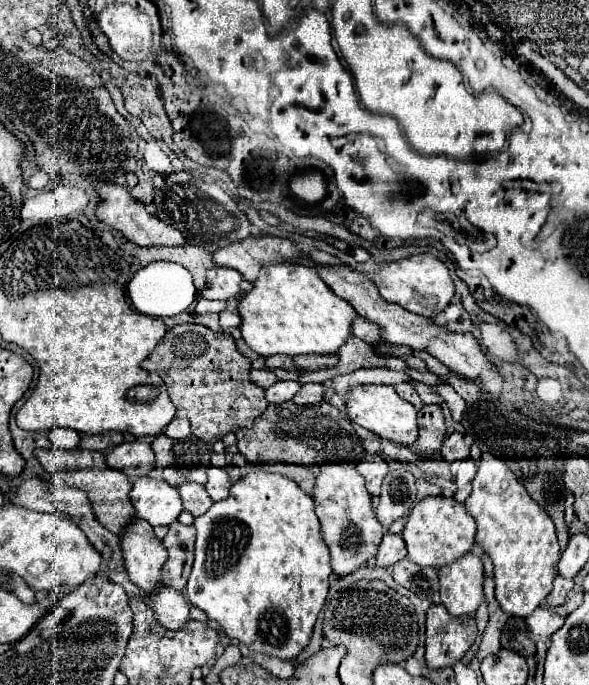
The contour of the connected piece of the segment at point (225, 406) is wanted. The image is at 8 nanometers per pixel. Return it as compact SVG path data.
M179 324L173 326L165 332L165 336L159 340L155 352L151 352L143 364L145 370L149 372L157 372L161 376L161 380L165 382L167 390L169 390L169 398L177 408L177 416L179 418L187 418L191 422L191 432L205 440L207 444L215 444L217 440L221 440L225 434L235 432L237 428L251 428L253 420L263 414L263 410L267 408L267 400L265 400L265 390L255 386L249 380L249 370L251 370L251 362L249 358L245 358L243 354L239 354L233 338L225 332L217 334L201 324Z

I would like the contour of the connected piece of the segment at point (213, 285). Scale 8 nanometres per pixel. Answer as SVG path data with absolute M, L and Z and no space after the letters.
M217 266L213 270L207 270L207 286L201 290L201 296L211 300L237 298L243 294L241 280L243 276L237 270Z

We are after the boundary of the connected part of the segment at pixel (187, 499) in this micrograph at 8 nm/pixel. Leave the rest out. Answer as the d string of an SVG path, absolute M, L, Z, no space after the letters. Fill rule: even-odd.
M187 482L187 484L179 486L179 494L183 498L183 508L187 512L191 512L193 516L205 514L211 508L211 504L213 504L213 500L207 494L205 486L195 484L195 482Z

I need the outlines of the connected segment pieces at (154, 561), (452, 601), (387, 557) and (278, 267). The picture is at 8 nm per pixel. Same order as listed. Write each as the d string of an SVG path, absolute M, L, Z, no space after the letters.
M143 520L129 524L121 536L121 548L125 556L125 570L131 582L137 584L145 596L155 594L161 584L167 550L163 550L161 540L153 532L153 526Z
M465 554L439 570L441 602L453 616L473 616L483 602L483 562L475 554Z
M387 532L379 544L379 552L375 556L377 566L381 568L391 568L393 564L397 564L399 560L405 558L405 542L399 534L391 534Z
M279 262L267 264L253 288L245 292L237 304L241 316L241 336L247 346L259 356L273 354L335 354L351 336L351 322L357 316L355 308L335 296L335 292L315 274L313 266Z

